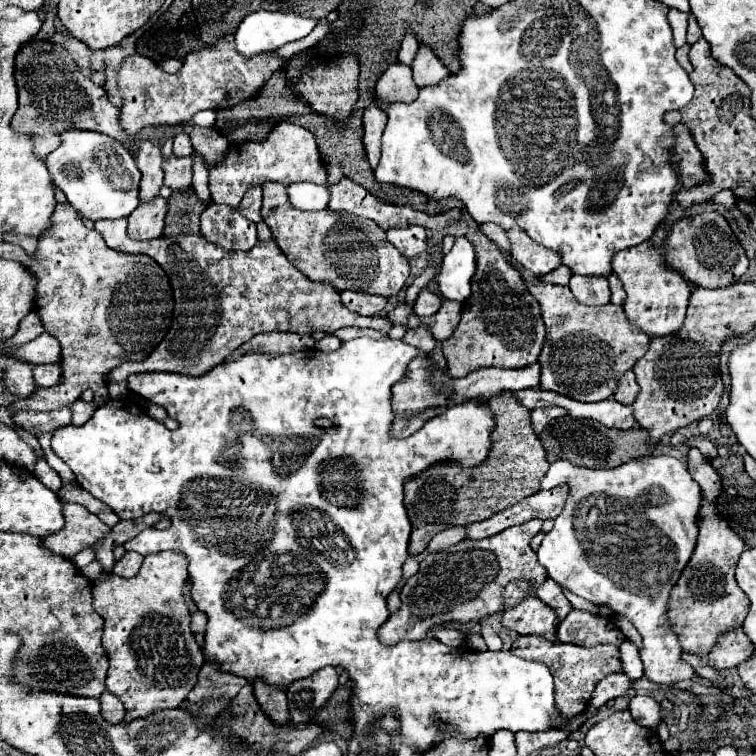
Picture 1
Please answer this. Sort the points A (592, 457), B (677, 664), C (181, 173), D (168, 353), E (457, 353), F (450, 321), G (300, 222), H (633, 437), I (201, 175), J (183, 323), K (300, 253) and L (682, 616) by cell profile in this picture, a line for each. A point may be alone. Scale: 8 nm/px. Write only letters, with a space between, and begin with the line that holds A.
A H
B
C
D J
E
F
G K
I
L

